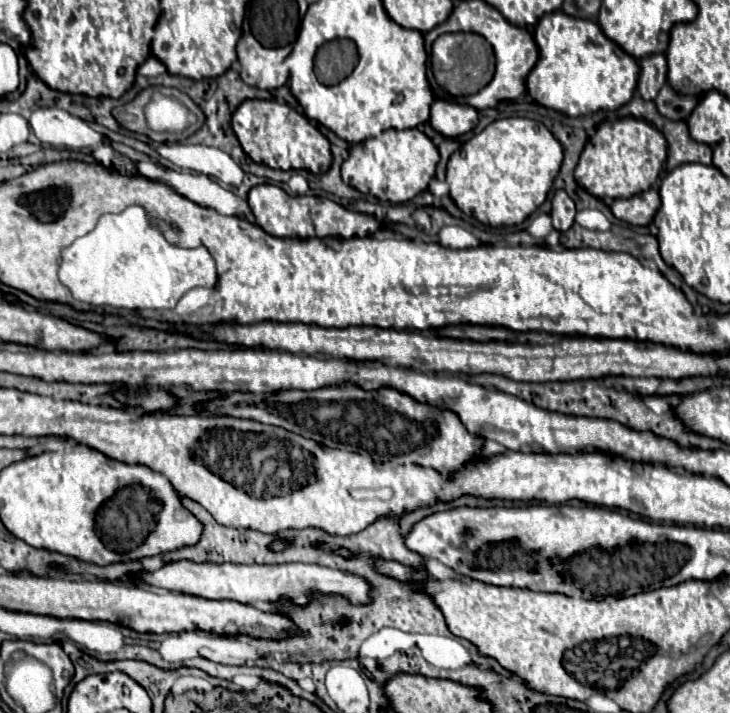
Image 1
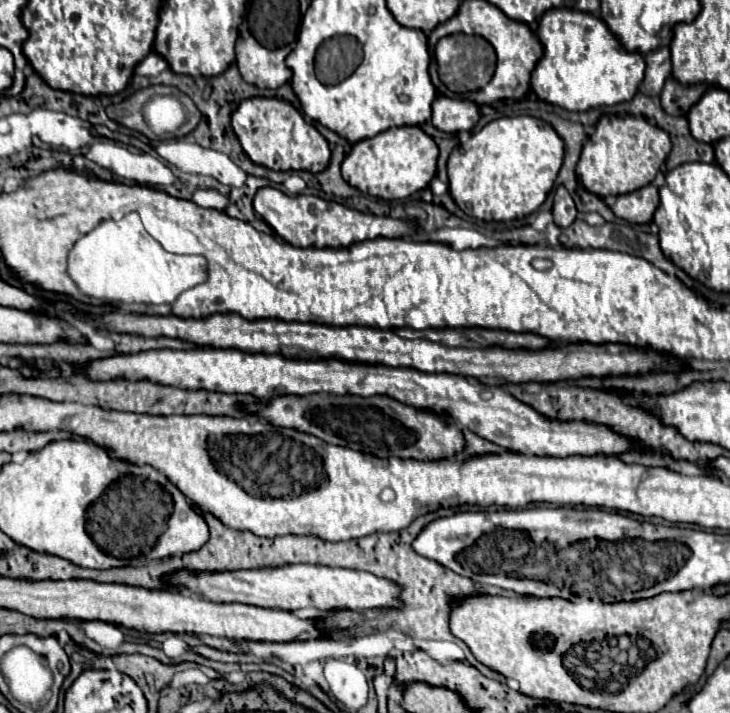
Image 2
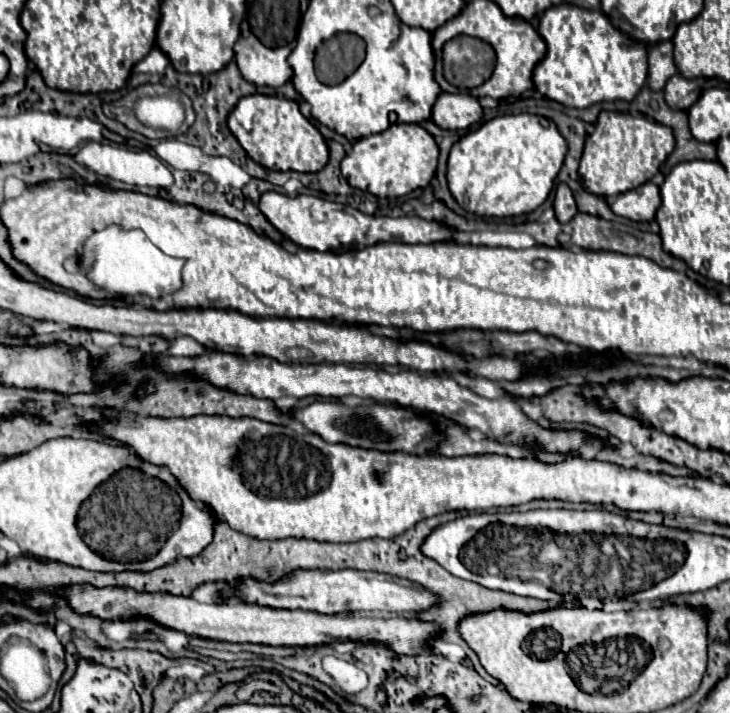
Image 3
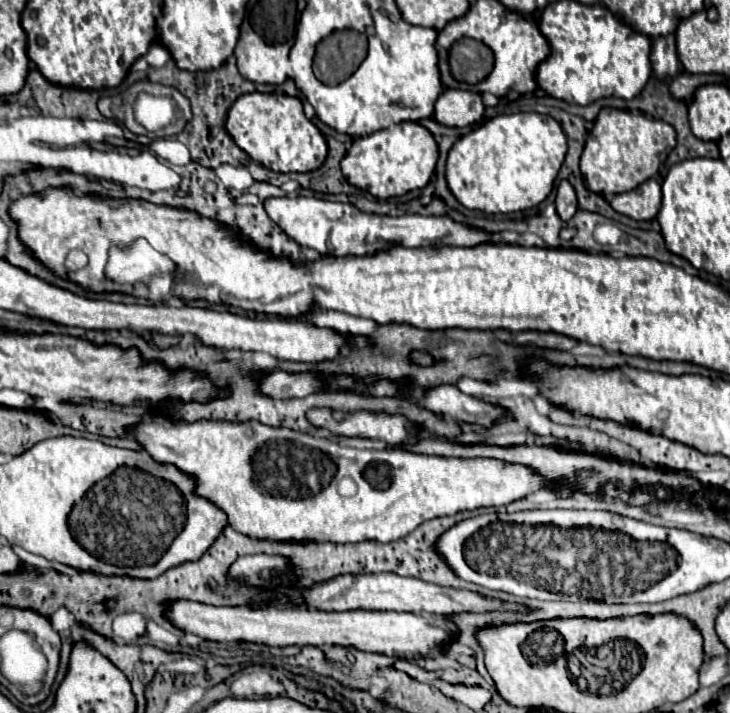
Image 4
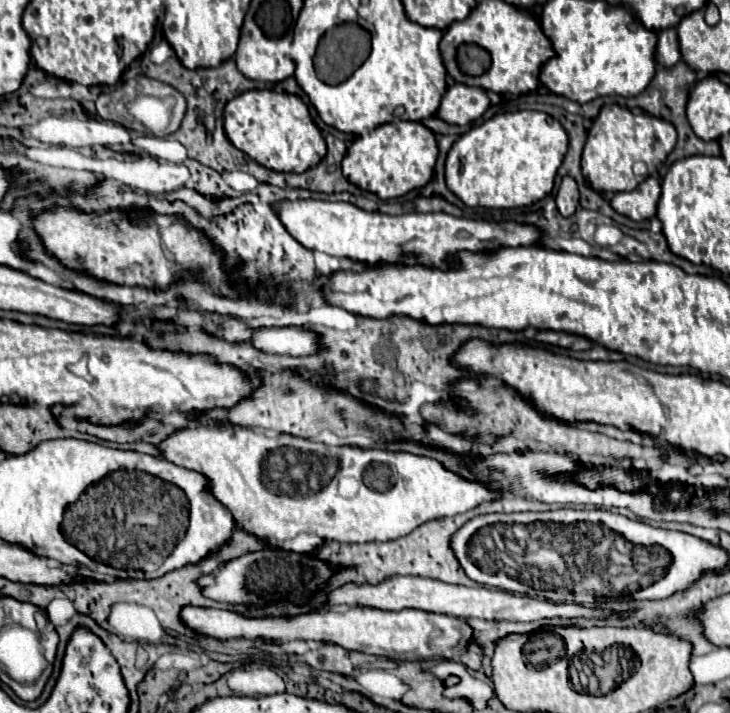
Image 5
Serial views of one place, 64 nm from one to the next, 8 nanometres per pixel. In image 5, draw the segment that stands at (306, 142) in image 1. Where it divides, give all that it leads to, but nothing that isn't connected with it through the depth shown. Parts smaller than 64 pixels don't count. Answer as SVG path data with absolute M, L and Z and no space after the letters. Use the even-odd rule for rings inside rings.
M250 90L238 94L224 108L224 130L238 150L276 172L304 172L316 166L326 154L326 142L312 122L306 104L286 92Z

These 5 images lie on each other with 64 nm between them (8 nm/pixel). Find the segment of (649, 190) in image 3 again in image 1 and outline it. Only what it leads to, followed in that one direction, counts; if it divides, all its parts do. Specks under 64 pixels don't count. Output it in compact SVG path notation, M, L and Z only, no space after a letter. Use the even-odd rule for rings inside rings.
M654 188L640 192L632 198L618 198L612 204L612 214L628 224L634 226L648 226L660 208L660 196Z

